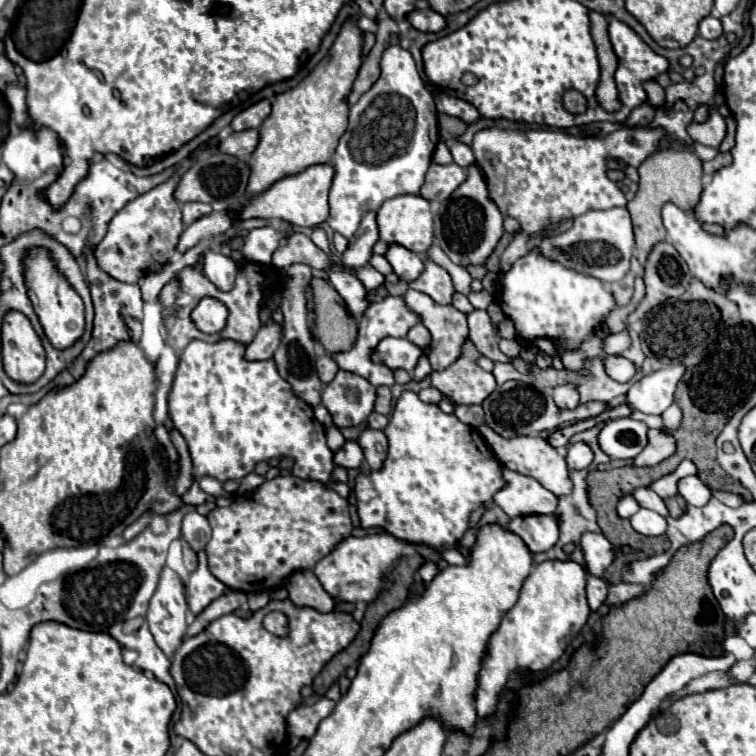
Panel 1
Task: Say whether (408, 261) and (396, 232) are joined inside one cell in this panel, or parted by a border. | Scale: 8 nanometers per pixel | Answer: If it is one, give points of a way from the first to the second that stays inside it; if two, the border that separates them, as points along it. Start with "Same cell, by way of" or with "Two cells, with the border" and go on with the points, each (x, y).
Two cells, with the border (384, 256), (388, 248), (394, 244), (423, 256)

